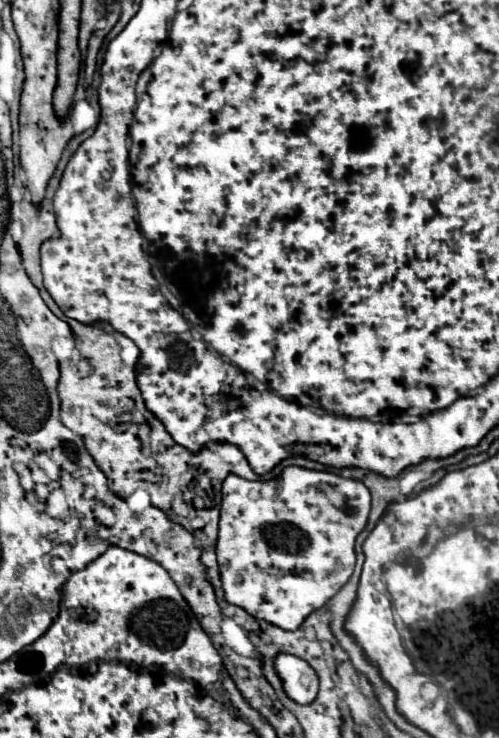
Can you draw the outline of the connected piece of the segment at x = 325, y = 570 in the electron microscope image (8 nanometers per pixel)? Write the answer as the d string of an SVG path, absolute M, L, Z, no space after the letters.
M286 466L280 478L256 482L228 474L222 482L220 532L216 542L224 598L244 608L256 620L266 620L282 630L300 628L306 616L334 598L352 576L356 564L354 540L364 530L368 514L368 488L360 480L342 478L334 472Z

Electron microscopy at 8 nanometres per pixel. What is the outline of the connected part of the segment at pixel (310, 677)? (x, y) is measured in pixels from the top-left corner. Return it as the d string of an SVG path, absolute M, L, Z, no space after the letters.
M278 654L274 658L274 670L282 680L288 698L298 704L310 704L316 698L318 676L306 660L294 654Z

